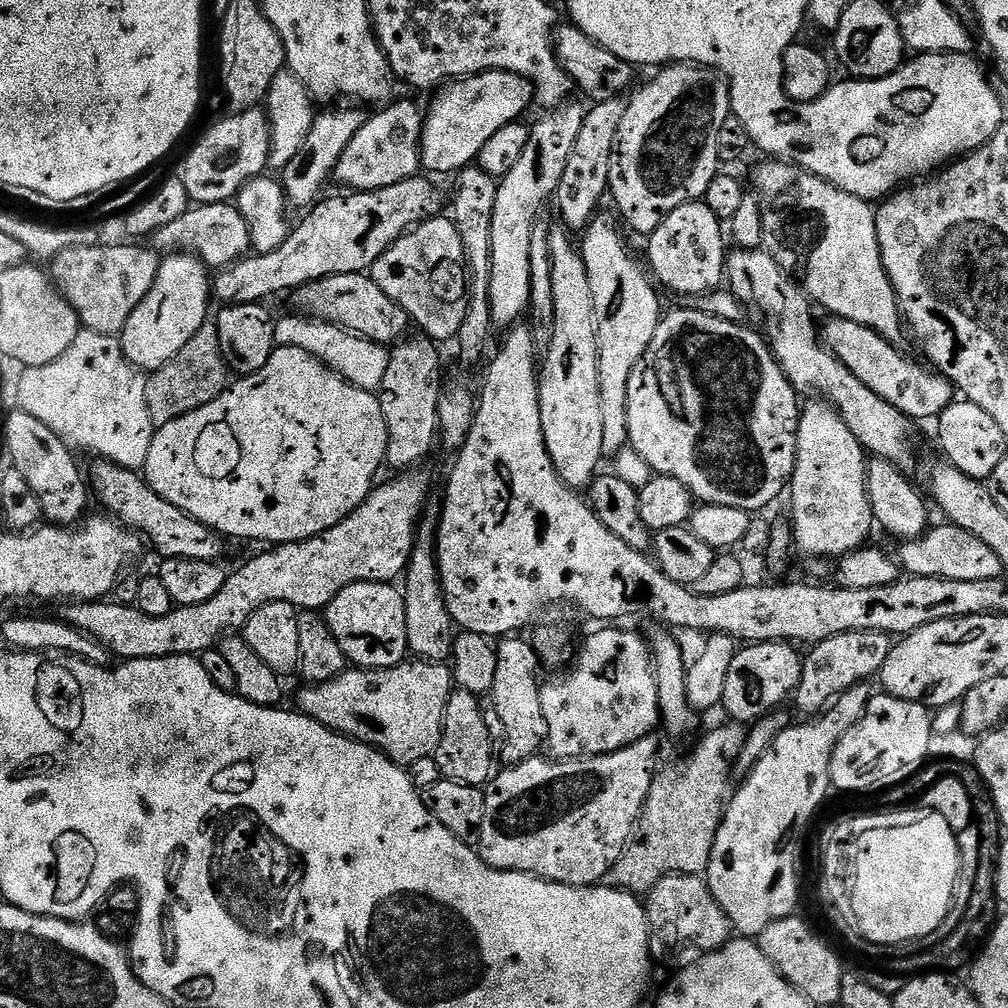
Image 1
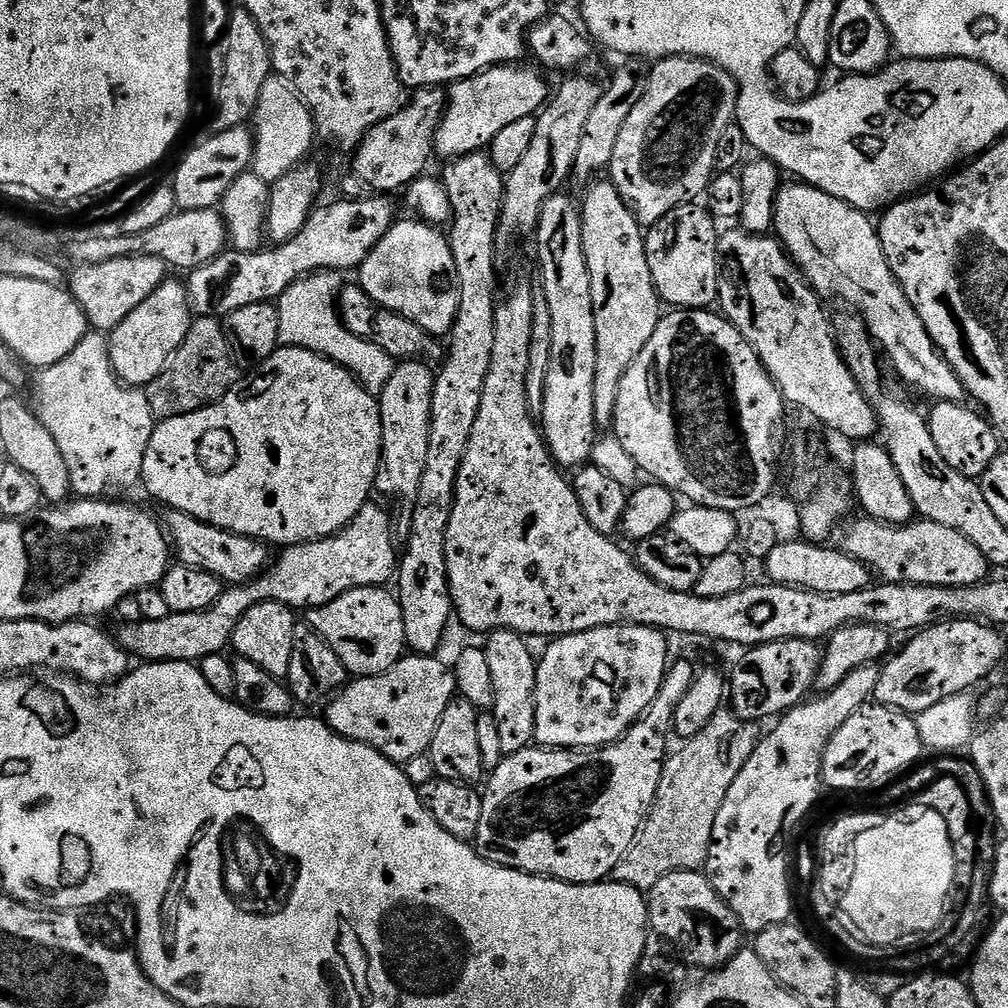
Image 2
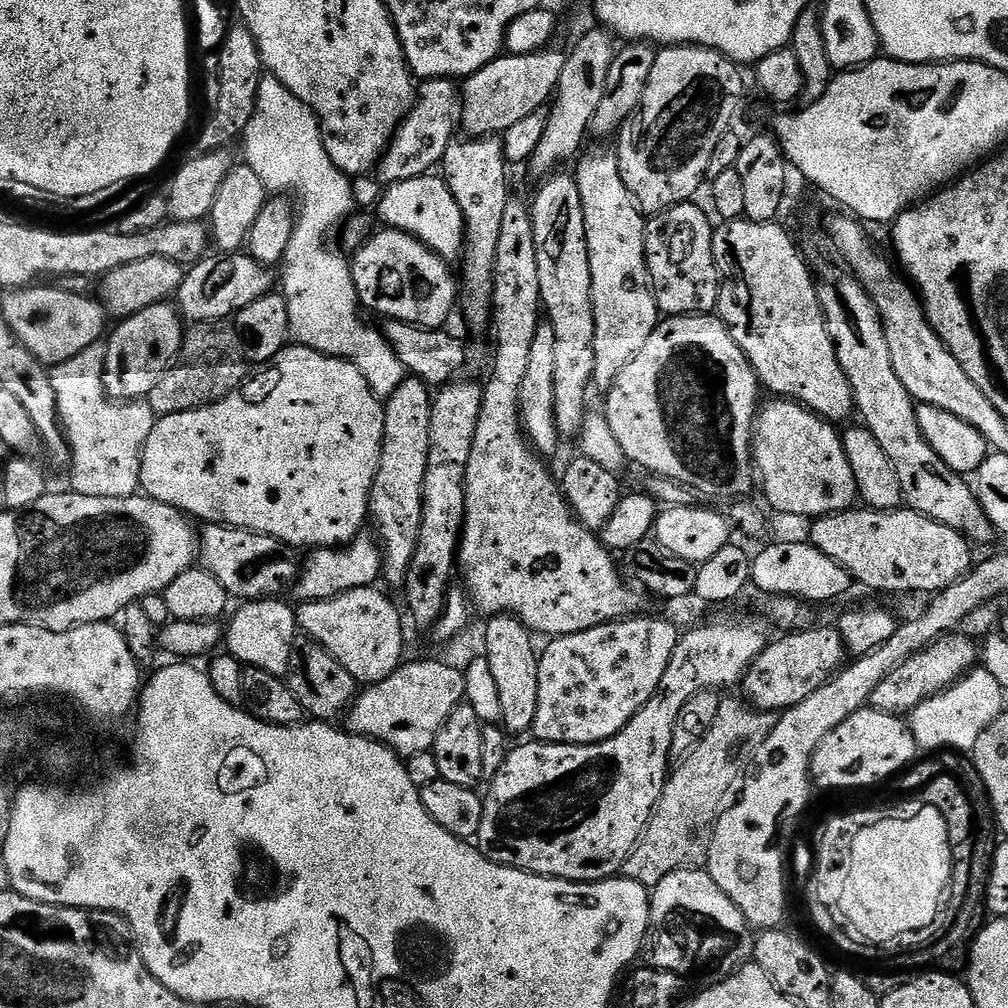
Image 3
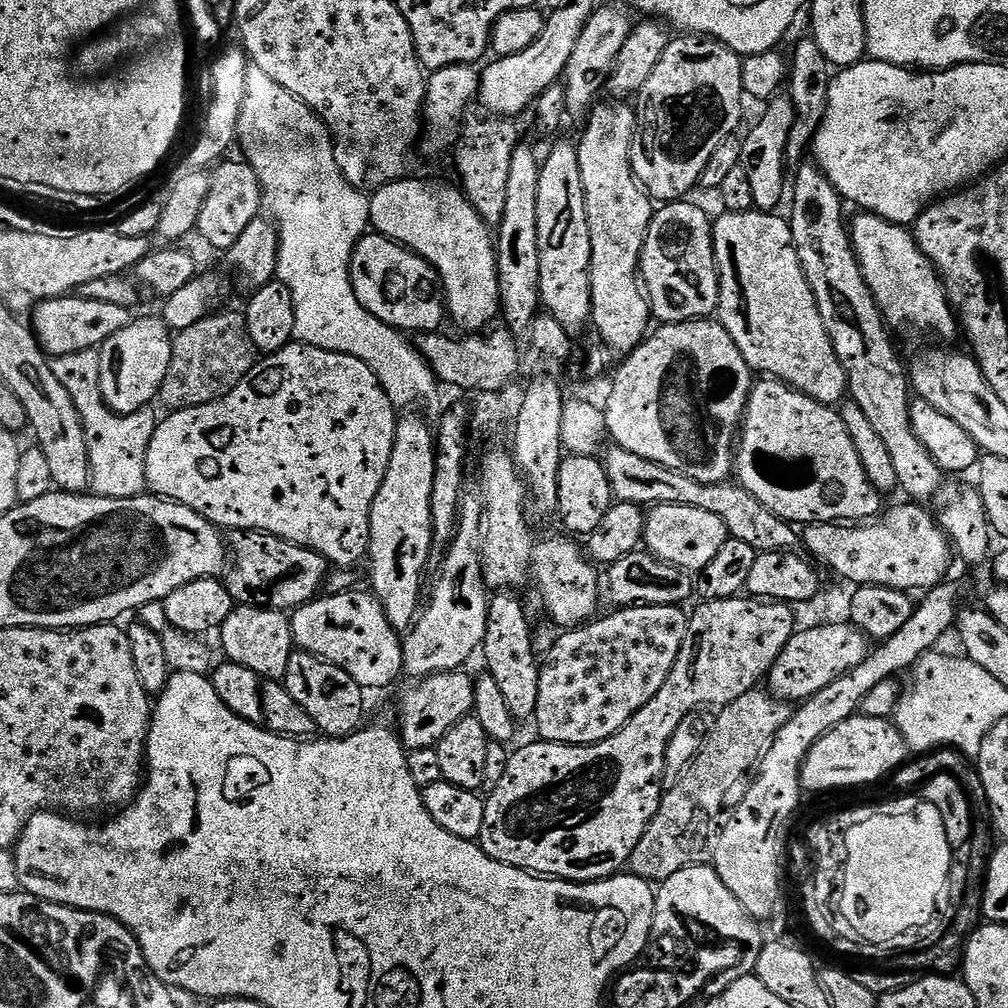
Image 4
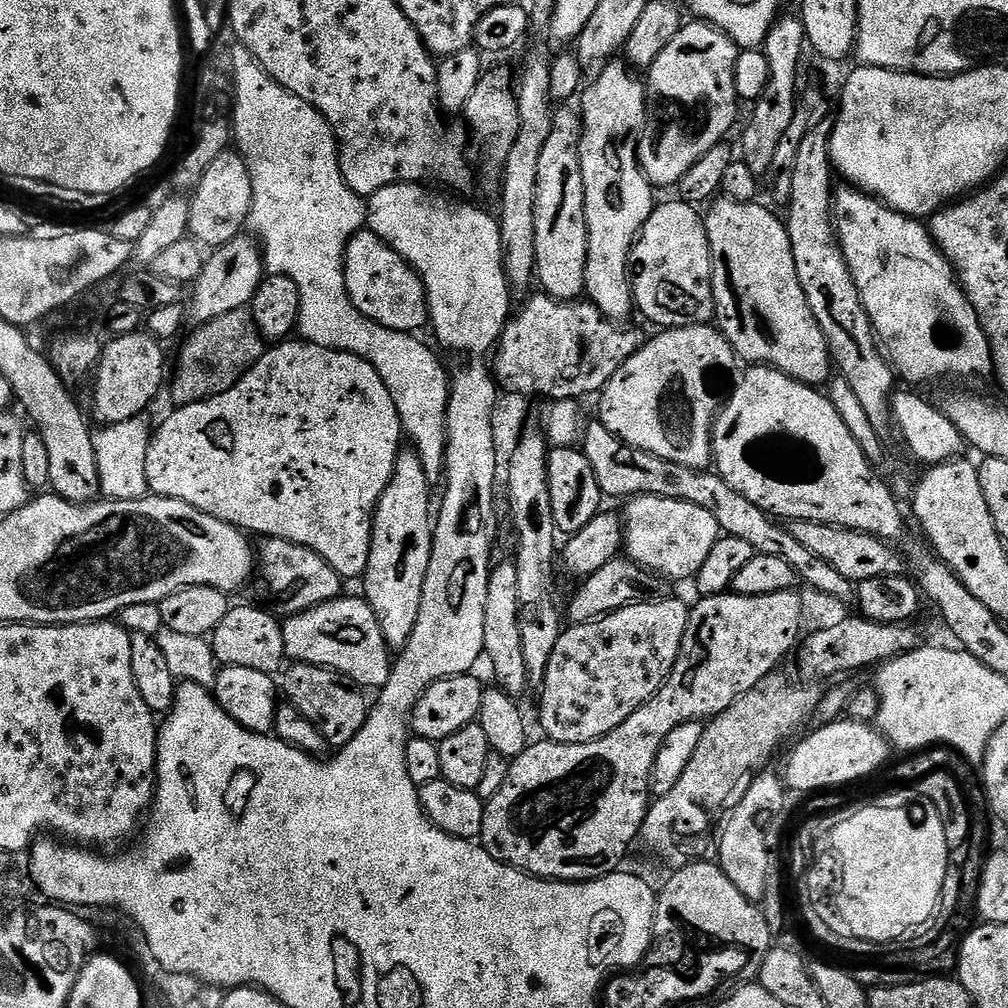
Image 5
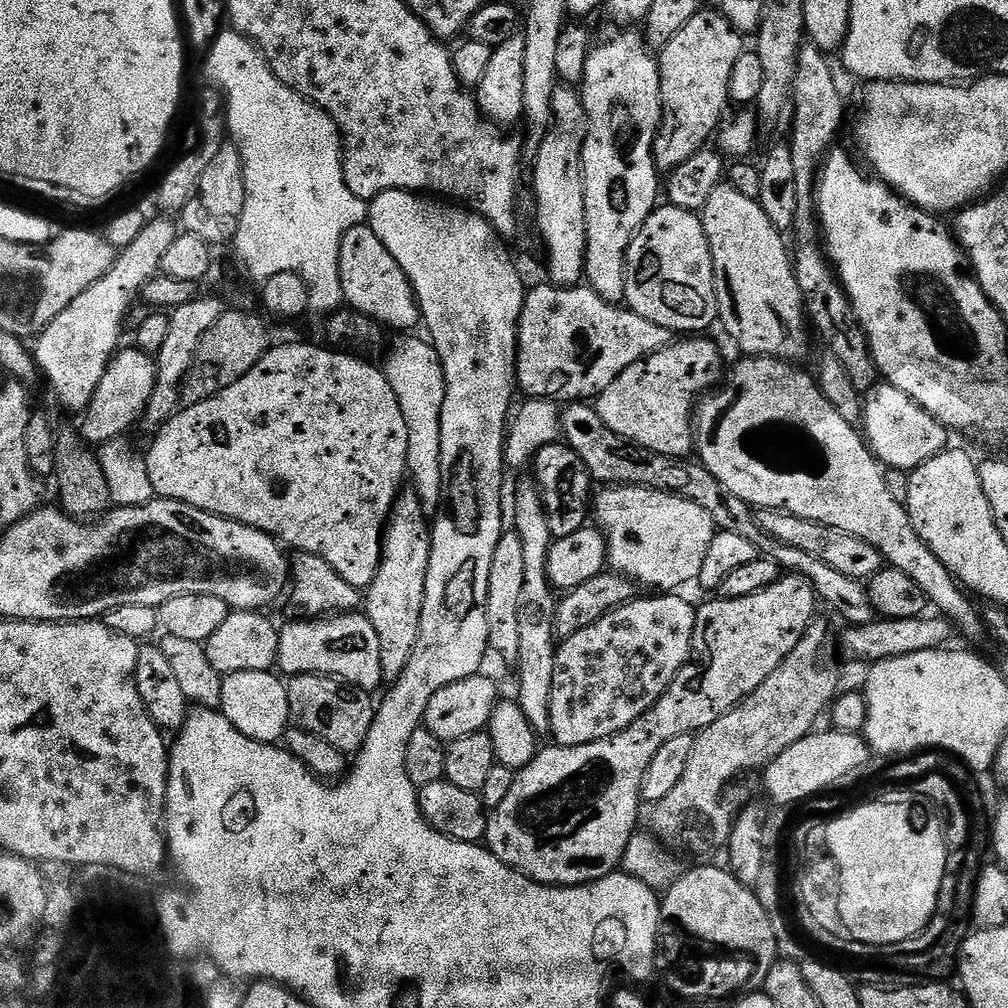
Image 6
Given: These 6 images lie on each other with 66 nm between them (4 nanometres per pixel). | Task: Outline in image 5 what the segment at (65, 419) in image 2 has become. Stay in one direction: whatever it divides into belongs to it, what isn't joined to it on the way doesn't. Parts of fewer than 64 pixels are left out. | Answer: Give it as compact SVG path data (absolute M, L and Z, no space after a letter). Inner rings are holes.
M143 415L126 422L97 427L92 434L94 458L98 458L100 495L105 500L140 500L149 495L146 482L146 454L150 450L153 425L144 421Z

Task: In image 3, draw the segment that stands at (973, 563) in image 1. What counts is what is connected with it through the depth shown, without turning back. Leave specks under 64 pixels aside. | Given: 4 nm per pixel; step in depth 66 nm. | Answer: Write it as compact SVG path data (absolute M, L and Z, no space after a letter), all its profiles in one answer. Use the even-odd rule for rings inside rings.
M867 506L861 507L861 509L861 512L856 512L857 510L834 512L831 516L821 516L813 519L811 521L812 536L810 536L812 545L818 550L822 550L822 554L826 554L828 558L834 558L840 566L847 569L857 585L865 584L866 587L873 588L876 592L928 592L927 594L935 594L942 591L946 586L958 582L970 571L974 563L974 557L972 557L973 545L969 543L961 532L956 532L950 526L946 526L929 516L923 516L921 512L915 512L913 508L907 506L891 508L889 512L880 512L876 508L869 508Z

